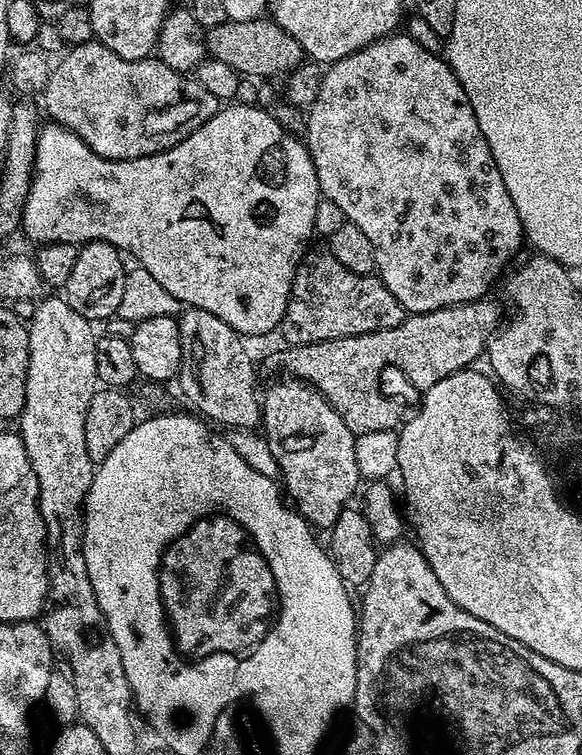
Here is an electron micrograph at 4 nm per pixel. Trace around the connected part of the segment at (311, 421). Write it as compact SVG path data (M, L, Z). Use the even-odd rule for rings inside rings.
M288 382L292 384L280 384L272 388L262 396L262 435L268 440L270 453L278 462L281 470L280 480L283 491L290 501L291 507L300 513L300 516L313 529L331 530L338 514L349 507L352 495L356 487L361 487L362 477L358 468L358 458L355 457L356 437L338 418L334 406L321 392L311 388L303 382Z

